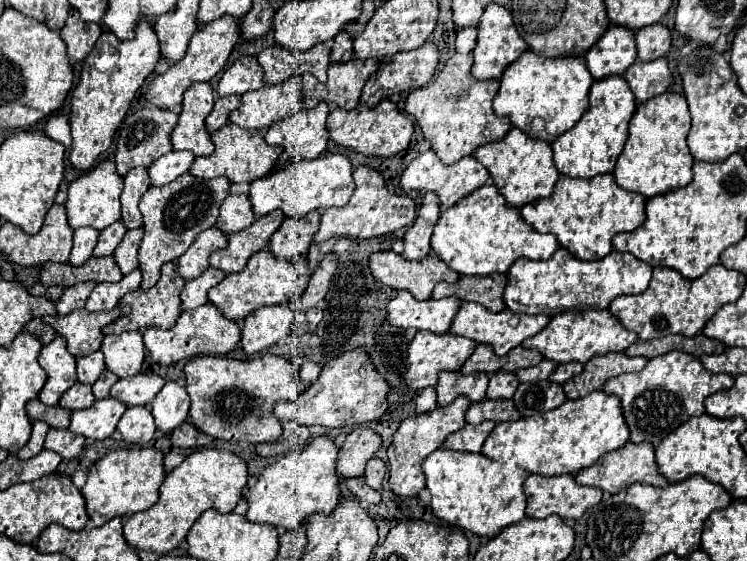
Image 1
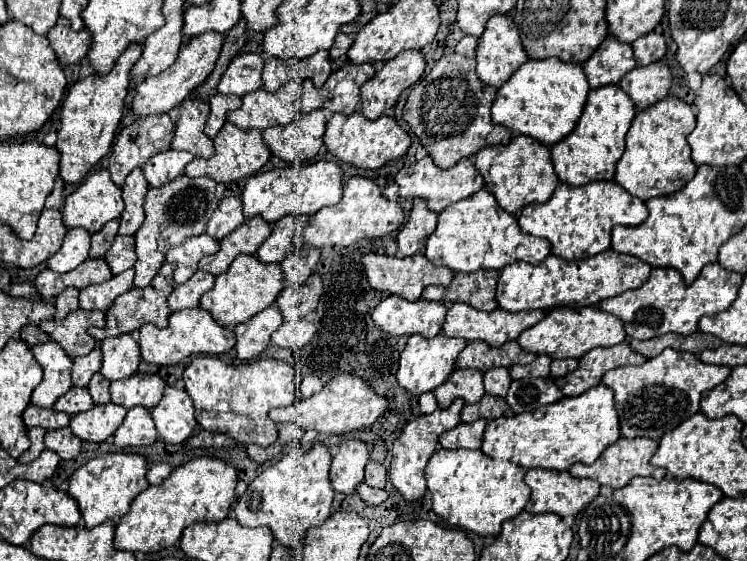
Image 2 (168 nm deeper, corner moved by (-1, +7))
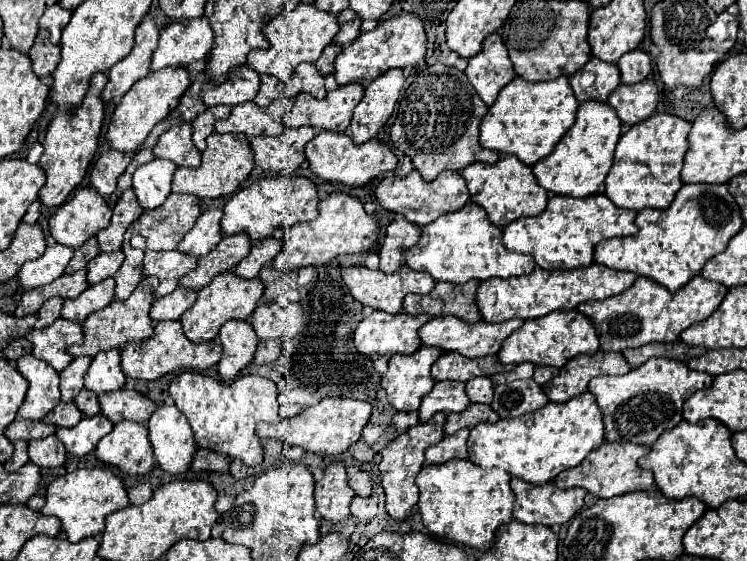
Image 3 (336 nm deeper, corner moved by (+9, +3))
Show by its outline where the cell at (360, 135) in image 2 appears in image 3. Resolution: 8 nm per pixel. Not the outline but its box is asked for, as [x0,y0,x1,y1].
[305,131,397,187]

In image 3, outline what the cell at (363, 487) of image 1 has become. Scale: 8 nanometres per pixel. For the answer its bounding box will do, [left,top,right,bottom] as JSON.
[351,497,377,521]

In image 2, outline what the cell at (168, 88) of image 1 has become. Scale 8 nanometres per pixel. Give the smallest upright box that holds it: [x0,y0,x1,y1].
[131,33,223,119]

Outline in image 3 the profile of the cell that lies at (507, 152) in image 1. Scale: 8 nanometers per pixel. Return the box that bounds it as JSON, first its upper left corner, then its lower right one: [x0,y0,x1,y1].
[461,155,549,227]

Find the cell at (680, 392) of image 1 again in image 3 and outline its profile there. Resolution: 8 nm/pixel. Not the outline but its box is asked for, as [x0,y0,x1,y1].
[589,357,713,445]

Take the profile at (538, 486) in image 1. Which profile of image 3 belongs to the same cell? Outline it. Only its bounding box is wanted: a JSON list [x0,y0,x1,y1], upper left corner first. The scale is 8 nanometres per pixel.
[511,477,585,527]

